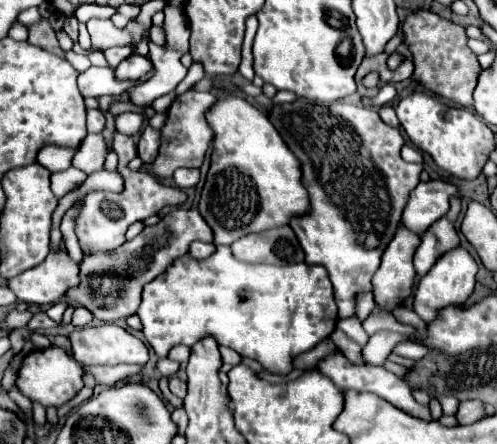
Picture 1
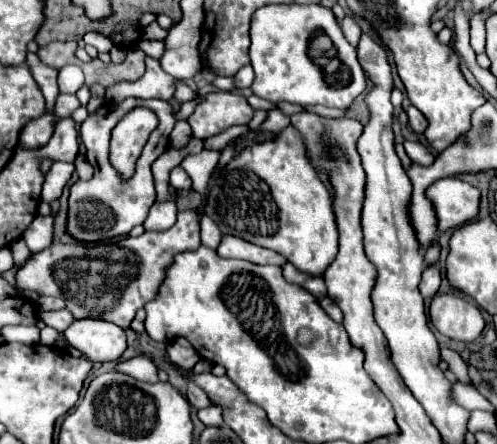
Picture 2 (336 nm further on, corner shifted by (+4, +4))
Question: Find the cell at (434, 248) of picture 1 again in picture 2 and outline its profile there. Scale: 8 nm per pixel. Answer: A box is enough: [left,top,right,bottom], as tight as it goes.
[421,266,441,300]

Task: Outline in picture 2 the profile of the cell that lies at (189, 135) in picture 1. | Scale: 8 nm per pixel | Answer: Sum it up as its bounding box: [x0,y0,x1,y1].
[187,92,255,140]

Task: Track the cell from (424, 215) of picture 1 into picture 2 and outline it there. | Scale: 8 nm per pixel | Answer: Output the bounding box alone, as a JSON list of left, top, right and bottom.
[427,178,481,232]

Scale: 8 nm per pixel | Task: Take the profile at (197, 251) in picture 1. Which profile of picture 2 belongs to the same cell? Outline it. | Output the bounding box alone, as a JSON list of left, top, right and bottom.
[201,216,221,248]

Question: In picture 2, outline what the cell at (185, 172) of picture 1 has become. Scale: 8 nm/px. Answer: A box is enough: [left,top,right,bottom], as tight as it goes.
[171,166,191,190]

